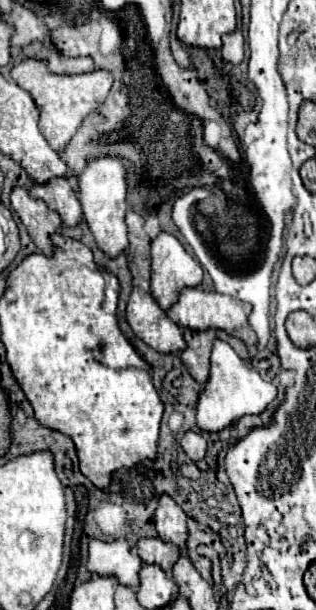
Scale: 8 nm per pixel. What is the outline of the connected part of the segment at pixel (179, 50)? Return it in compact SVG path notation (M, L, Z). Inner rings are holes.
M171 37L171 53L173 53L175 61L177 61L181 67L189 67L189 65L191 65L187 51L185 51L185 47L179 43L177 37Z

